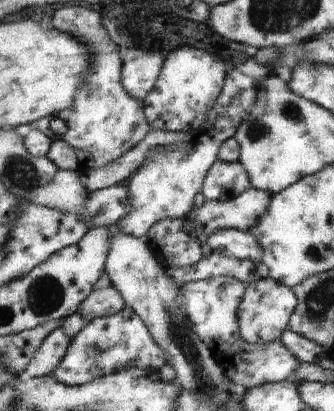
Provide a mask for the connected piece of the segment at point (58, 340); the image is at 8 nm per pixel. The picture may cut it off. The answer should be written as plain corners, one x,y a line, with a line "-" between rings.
60,327
56,329
46,340
35,359
27,368
32,377
45,377
54,375
56,369
62,364
72,346
73,338

